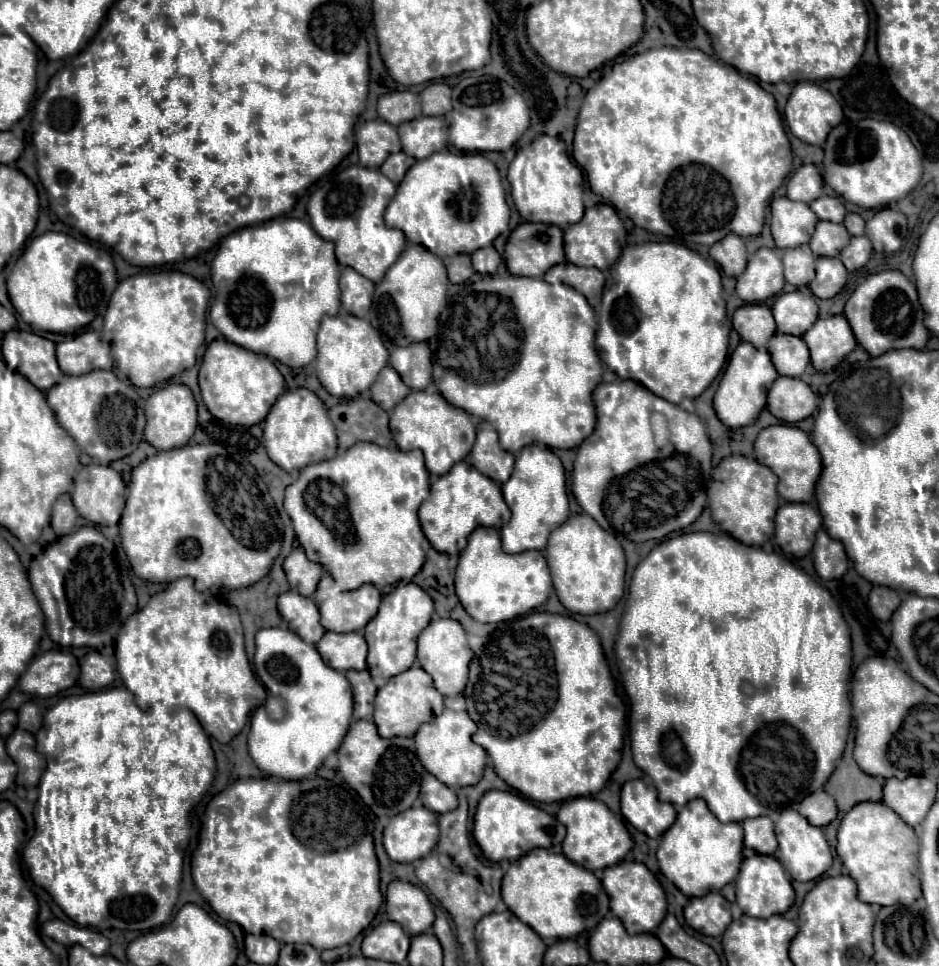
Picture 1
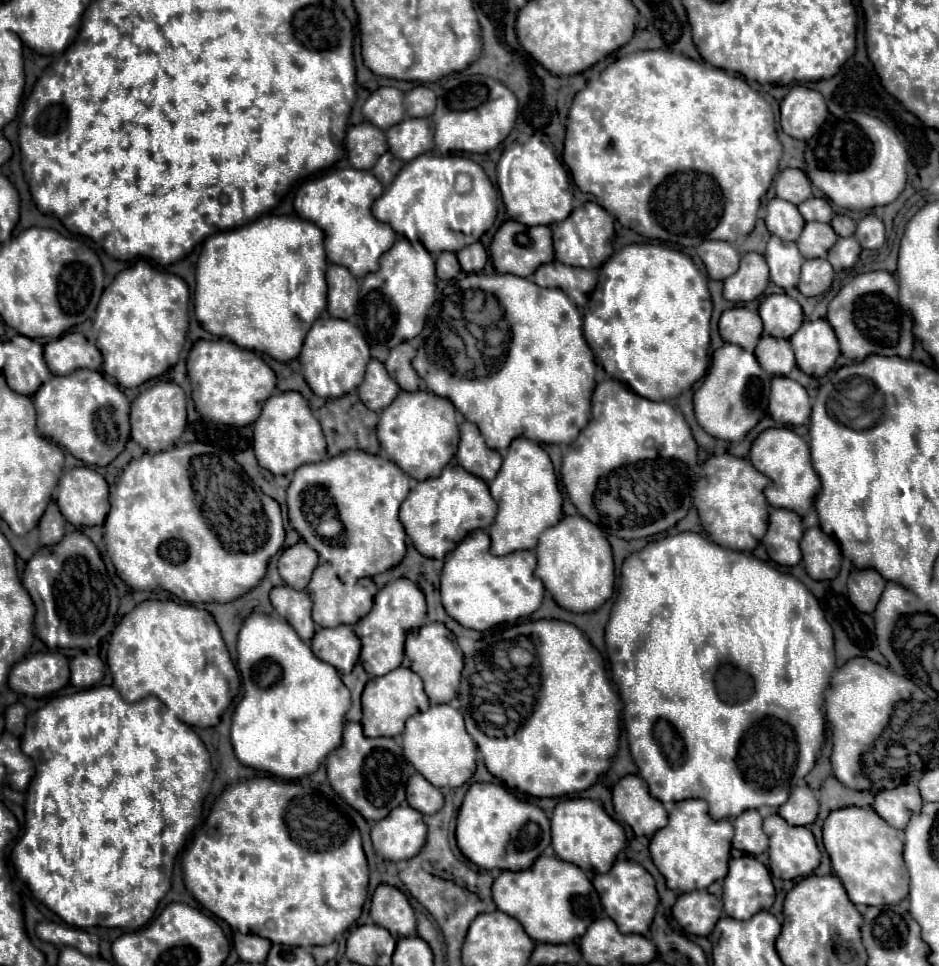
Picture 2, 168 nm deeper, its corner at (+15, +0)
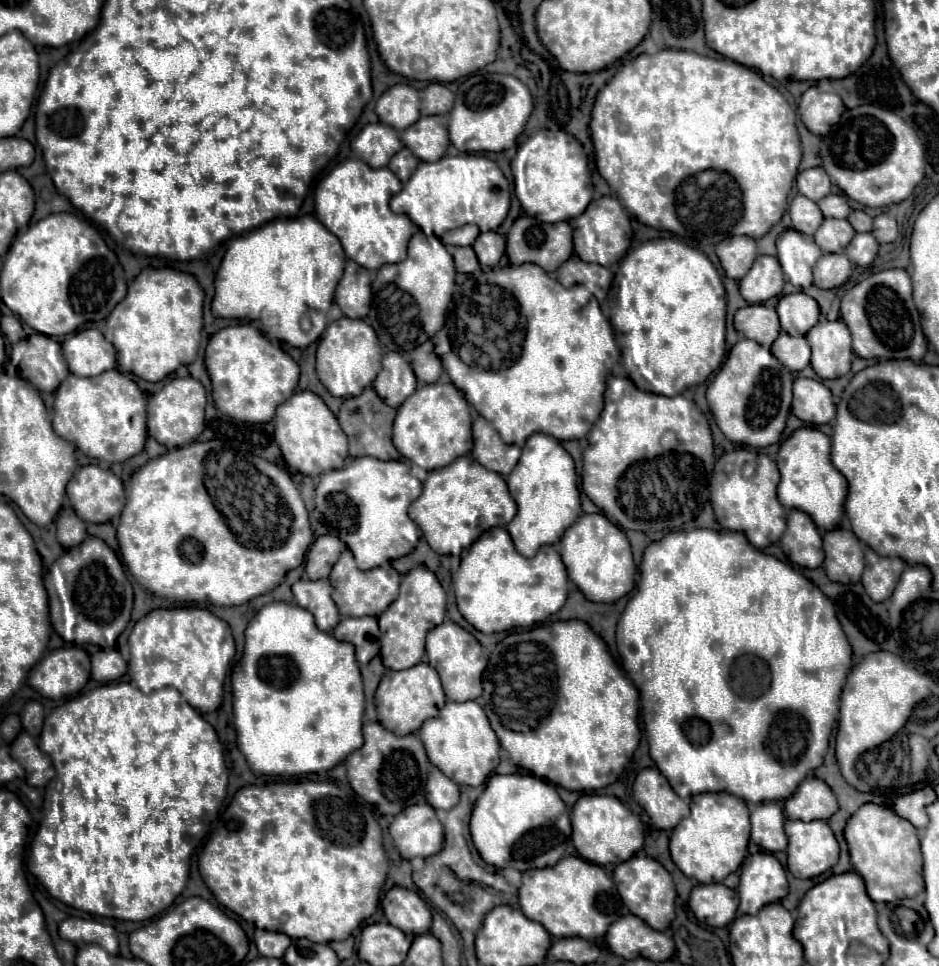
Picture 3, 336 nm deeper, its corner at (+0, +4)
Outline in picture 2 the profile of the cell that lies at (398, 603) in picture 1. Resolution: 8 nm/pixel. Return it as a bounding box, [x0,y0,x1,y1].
[354,579,426,677]

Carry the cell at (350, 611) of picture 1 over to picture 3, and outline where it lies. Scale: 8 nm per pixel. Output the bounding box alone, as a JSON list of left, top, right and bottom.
[329,549,399,617]

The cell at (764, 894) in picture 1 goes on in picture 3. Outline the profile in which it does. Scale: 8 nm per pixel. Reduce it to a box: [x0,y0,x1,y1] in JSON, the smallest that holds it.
[739,851,789,913]

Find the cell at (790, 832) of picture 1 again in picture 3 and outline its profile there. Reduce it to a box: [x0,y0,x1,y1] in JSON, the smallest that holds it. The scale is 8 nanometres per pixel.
[785,821,839,879]

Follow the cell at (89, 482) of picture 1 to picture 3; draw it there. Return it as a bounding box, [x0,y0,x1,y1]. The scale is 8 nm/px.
[67,465,125,523]

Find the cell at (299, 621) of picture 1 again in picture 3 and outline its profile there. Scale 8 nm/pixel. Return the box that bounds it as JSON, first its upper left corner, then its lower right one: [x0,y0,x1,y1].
[293,579,341,631]

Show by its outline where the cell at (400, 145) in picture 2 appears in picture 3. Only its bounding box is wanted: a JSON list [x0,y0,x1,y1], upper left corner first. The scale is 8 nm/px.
[401,115,449,161]

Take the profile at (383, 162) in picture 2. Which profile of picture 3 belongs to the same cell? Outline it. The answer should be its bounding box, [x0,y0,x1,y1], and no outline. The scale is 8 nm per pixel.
[389,147,419,183]

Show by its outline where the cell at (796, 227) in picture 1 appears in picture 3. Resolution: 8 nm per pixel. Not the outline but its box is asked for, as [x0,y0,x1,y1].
[789,195,823,235]

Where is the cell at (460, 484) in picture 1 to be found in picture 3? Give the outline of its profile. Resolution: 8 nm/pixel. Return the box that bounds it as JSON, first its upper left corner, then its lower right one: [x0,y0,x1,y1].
[409,455,517,555]

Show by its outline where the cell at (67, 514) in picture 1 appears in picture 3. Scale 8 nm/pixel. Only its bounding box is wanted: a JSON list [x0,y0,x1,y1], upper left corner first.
[57,507,87,549]

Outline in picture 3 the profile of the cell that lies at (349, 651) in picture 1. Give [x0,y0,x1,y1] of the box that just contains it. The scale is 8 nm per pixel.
[333,617,381,665]

